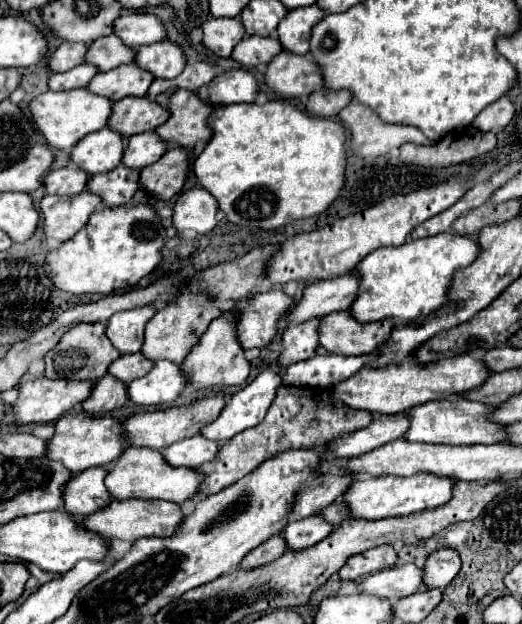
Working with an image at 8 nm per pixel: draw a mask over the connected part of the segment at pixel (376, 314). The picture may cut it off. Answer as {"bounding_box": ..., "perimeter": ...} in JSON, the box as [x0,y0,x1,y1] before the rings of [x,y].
{"bounding_box":[348,232,478,324],"perimeter":[[[444,232],[432,238],[408,240],[408,244],[402,244],[400,248],[378,248],[354,268],[354,274],[360,278],[360,288],[348,310],[362,324],[386,318],[408,322],[422,314],[430,314],[448,300],[446,294],[452,274],[458,268],[472,264],[476,256],[478,244],[452,232]]]}

